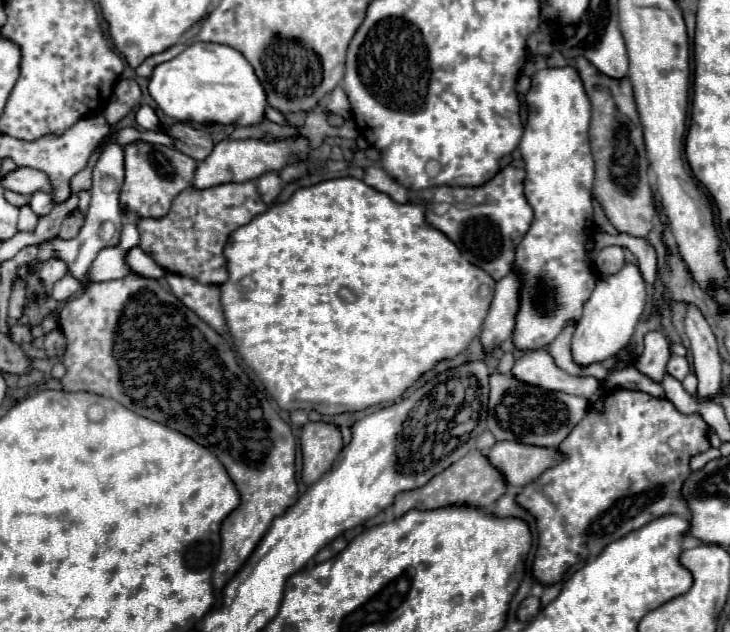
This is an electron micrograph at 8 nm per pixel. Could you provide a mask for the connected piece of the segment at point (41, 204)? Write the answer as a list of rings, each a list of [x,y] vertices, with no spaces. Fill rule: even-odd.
[[[35,192],[31,196],[31,200],[29,200],[29,206],[31,206],[31,210],[37,216],[45,216],[51,210],[51,194],[47,194],[47,192]]]

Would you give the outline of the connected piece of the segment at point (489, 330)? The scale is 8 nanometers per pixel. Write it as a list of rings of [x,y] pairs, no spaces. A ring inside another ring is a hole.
[[[509,272],[503,280],[497,282],[489,314],[483,322],[481,342],[487,350],[497,348],[503,340],[511,336],[515,328],[517,310],[519,310],[519,276],[515,276],[515,272]]]

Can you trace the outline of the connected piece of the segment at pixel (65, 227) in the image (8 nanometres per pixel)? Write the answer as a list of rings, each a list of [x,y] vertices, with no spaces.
[[[73,210],[73,212],[63,220],[59,236],[61,236],[61,238],[65,238],[65,240],[75,238],[75,236],[79,234],[79,228],[83,226],[83,220],[85,220],[85,216],[83,216],[79,210]]]

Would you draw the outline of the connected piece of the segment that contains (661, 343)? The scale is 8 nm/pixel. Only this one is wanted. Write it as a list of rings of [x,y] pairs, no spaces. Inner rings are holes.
[[[649,332],[645,336],[645,348],[637,356],[635,366],[643,374],[653,378],[655,382],[661,382],[663,376],[665,376],[665,368],[667,368],[667,360],[669,358],[671,358],[669,340],[661,332]]]

